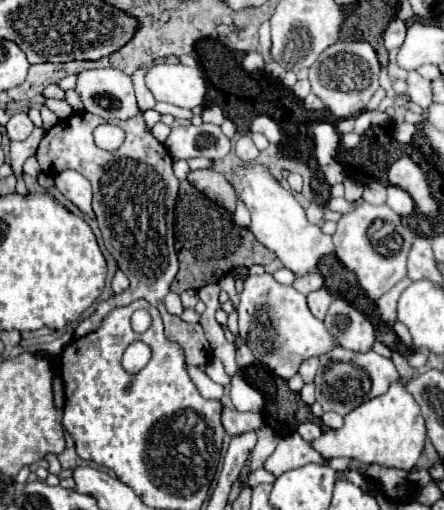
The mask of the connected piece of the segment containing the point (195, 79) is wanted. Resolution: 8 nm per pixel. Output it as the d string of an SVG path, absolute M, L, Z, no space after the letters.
M158 64L146 74L146 86L156 100L180 108L194 108L206 98L206 78L200 68Z

